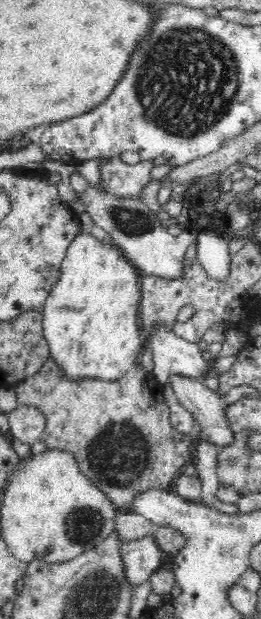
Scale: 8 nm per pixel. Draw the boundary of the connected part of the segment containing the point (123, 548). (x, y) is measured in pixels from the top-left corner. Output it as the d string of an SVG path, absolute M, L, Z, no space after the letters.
M149 534L143 539L122 542L118 546L120 553L121 578L125 586L134 588L144 584L160 566L161 553L152 543Z

